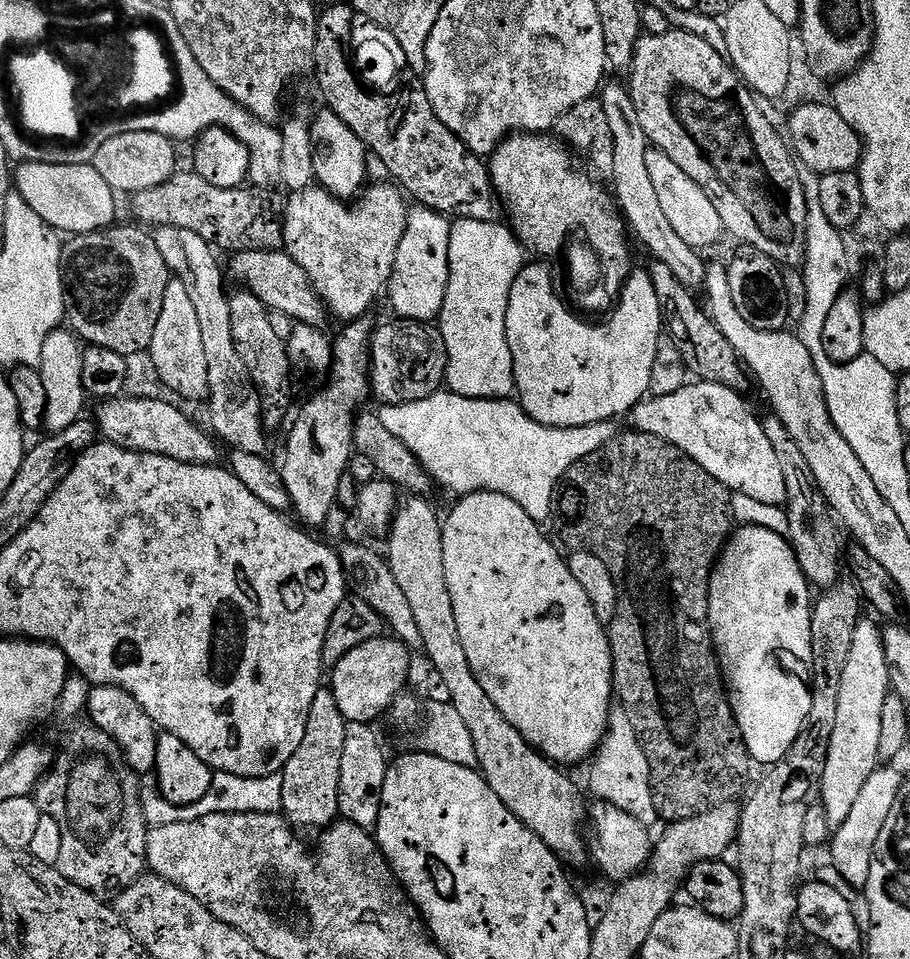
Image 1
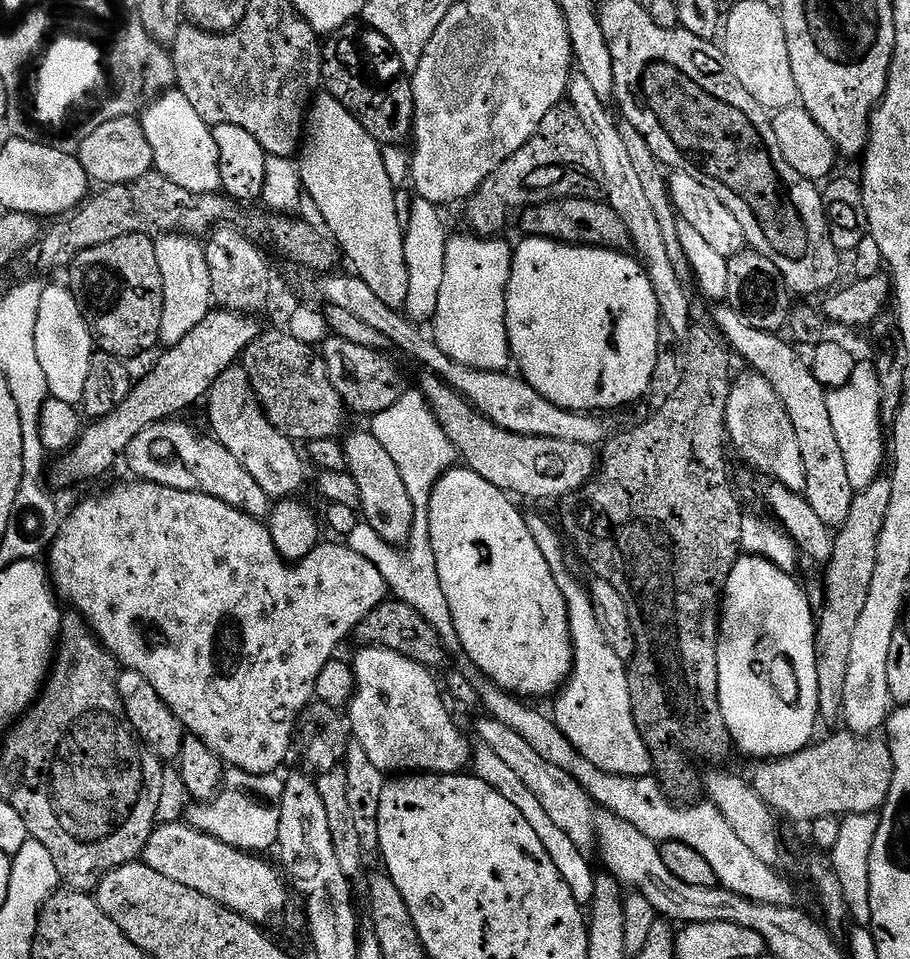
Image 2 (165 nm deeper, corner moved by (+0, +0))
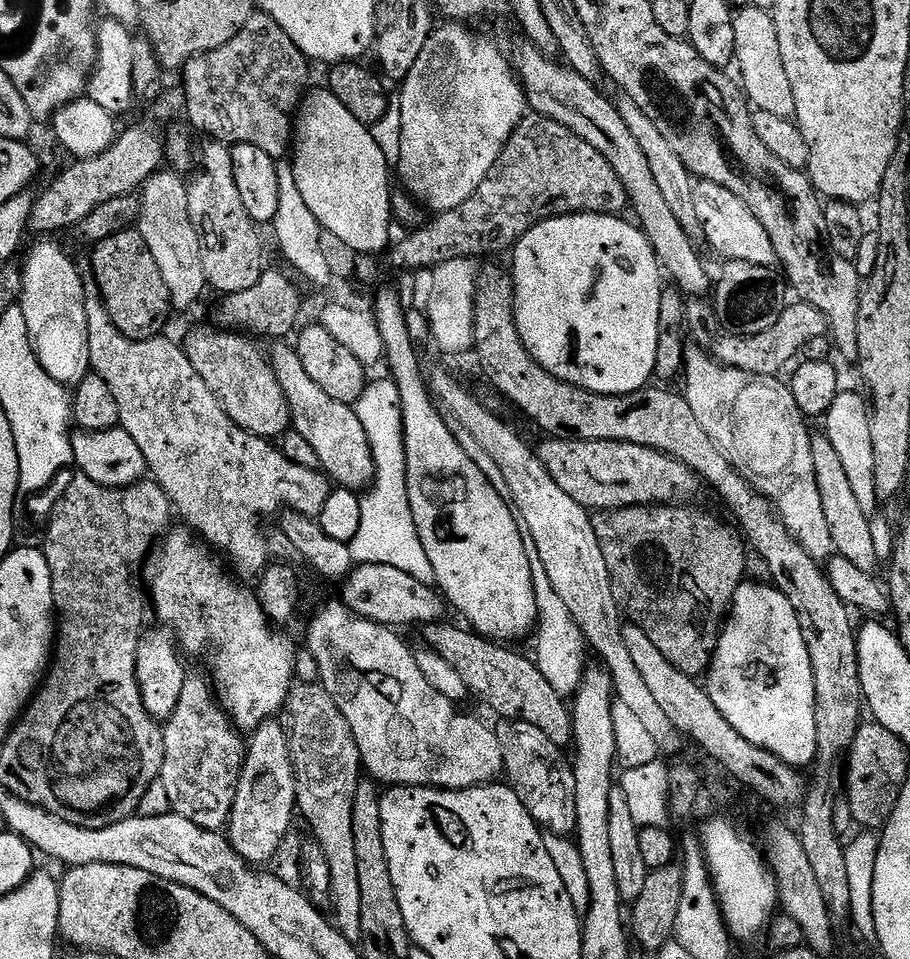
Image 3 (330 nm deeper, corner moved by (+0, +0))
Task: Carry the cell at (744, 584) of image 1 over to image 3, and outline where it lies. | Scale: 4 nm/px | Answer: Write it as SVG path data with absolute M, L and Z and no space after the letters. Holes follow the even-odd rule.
M745 582L738 586L732 607L720 629L712 667L706 676L708 697L722 710L722 718L754 746L782 758L792 768L807 769L816 758L818 726L816 725L816 691L810 650L802 638L802 626L790 598L771 583Z

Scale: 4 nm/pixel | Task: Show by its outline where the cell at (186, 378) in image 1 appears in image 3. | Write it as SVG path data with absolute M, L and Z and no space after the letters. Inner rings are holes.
M161 170L148 180L142 189L142 203L138 230L166 278L173 309L188 308L209 287L206 266L202 266L200 230L194 226L188 209L188 184L185 177L175 170Z

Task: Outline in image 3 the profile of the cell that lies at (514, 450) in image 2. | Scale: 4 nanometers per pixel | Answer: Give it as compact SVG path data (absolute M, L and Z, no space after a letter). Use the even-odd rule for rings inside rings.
M559 438L545 439L545 444L538 448L542 466L578 502L589 510L596 512L615 512L617 508L643 508L645 506L676 506L688 502L691 496L696 496L702 489L702 481L690 466L670 458L664 452L659 452L646 446L638 446L630 442L594 442L593 440L561 440Z

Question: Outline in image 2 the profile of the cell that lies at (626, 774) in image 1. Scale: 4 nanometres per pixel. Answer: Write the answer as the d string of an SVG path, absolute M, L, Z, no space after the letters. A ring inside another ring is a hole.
M527 511L524 521L530 529L530 534L534 536L534 542L543 552L543 557L549 563L551 573L554 574L554 580L558 588L566 598L567 612L570 618L571 642L572 642L572 672L565 684L561 687L559 694L555 697L554 712L552 719L559 730L566 736L567 740L578 750L578 752L592 762L596 768L604 773L616 774L626 777L644 777L653 773L655 764L641 732L634 722L633 702L630 700L630 686L628 678L627 661L618 657L610 647L610 642L603 634L602 628L598 623L597 614L594 613L593 602L589 589L580 584L573 572L568 568L562 542L557 532L551 524L546 522L538 513Z

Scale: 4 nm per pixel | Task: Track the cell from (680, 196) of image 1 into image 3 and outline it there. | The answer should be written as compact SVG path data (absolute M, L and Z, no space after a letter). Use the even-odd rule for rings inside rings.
M700 180L694 190L694 207L698 209L698 222L702 222L706 244L724 256L725 261L754 262L767 268L777 263L774 242L770 242L770 234L766 234L766 226L754 218L754 210L750 210L738 194L730 194L730 190L726 190L726 186L718 186L718 182Z

